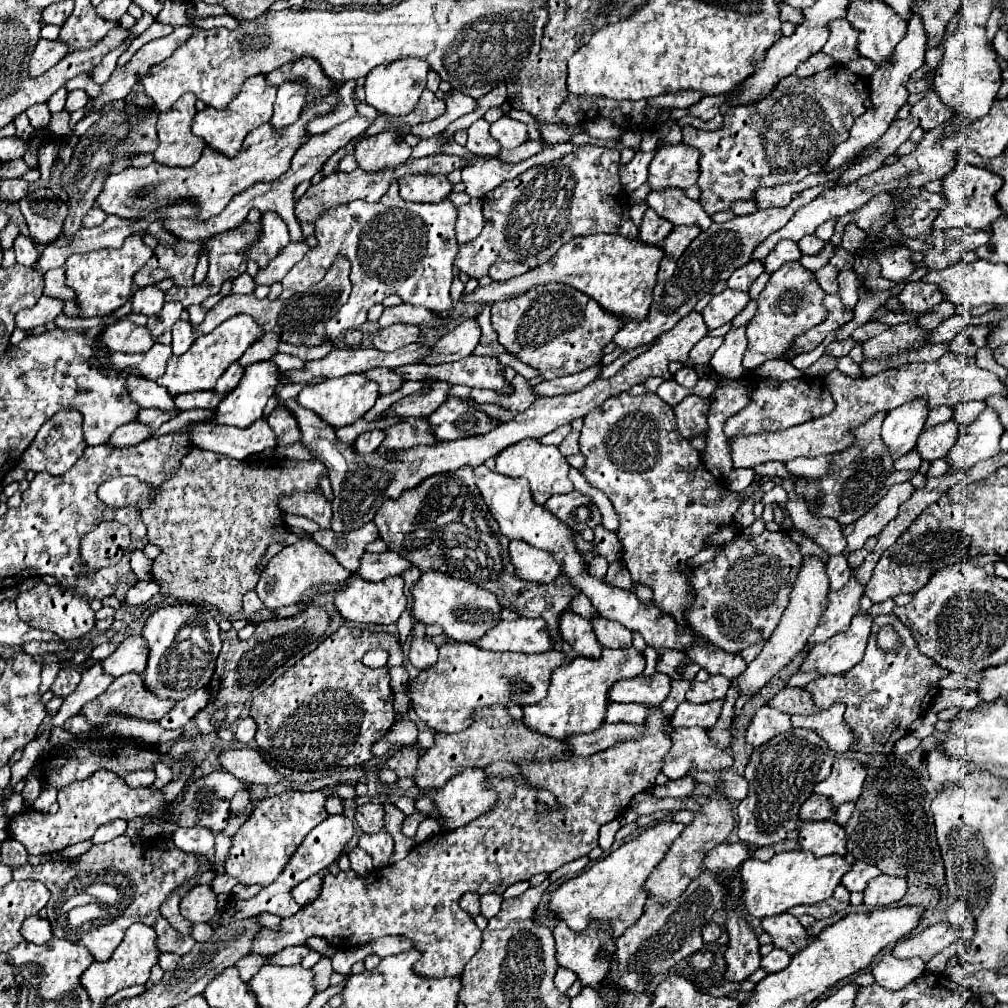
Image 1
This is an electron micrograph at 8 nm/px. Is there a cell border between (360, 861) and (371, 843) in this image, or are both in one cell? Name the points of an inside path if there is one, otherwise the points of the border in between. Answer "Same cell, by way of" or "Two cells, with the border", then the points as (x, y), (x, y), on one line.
Two cells, with the border (358, 848), (364, 850), (365, 852), (367, 852), (367, 854), (369, 854), (369, 856), (371, 856), (374, 868)

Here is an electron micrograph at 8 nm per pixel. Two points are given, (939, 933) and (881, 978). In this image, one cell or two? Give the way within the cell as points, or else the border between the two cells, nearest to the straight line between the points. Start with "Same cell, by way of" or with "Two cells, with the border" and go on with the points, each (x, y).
Two cells, with the border (892, 953), (897, 958), (902, 959), (919, 957), (922, 958), (926, 963)

